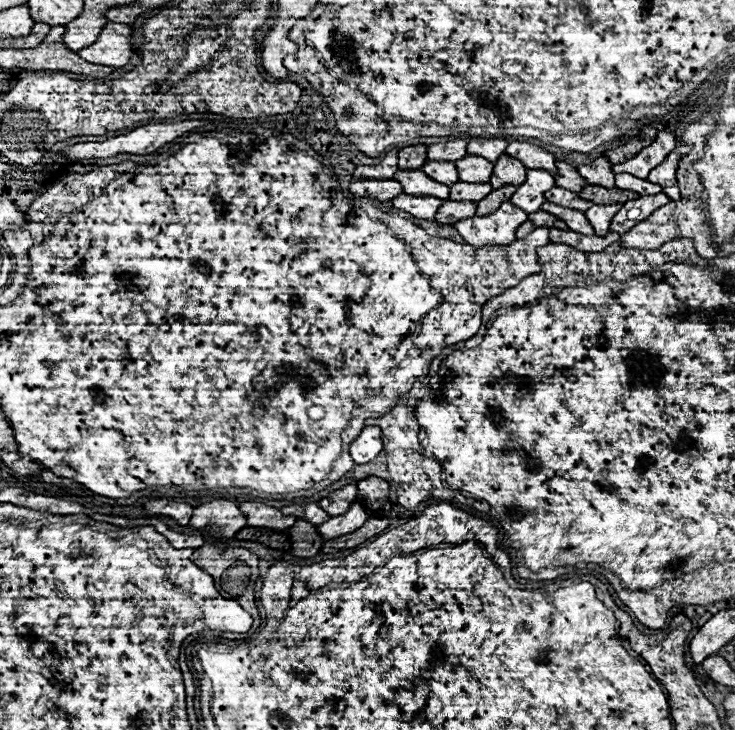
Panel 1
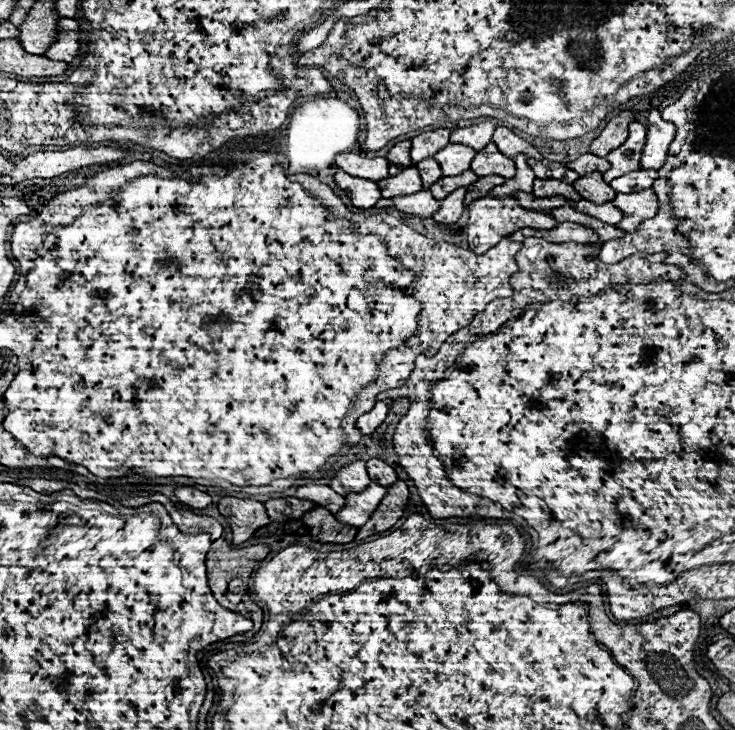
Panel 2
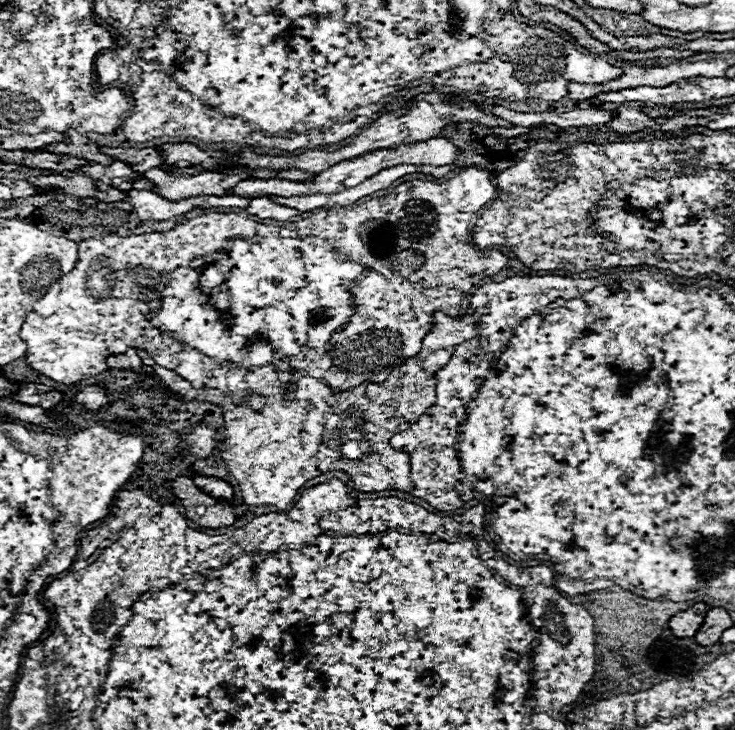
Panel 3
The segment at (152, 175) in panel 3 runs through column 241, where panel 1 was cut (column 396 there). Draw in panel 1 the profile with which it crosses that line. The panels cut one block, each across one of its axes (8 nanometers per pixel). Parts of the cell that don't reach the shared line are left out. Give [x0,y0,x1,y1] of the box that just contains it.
[394,170,450,200]

